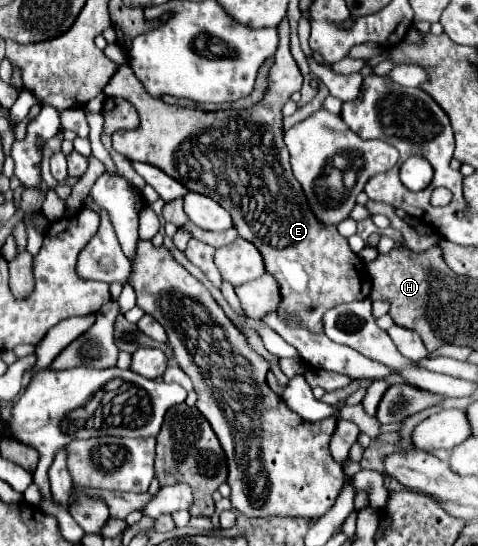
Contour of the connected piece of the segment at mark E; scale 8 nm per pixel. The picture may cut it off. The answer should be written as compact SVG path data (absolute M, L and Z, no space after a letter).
M283 19L281 25L279 25L279 47L277 47L277 53L275 53L275 65L273 65L273 69L271 69L271 73L269 73L269 91L267 91L269 95L265 95L263 101L257 103L257 105L253 105L251 109L241 109L241 111L227 109L227 111L211 111L211 113L207 113L207 111L199 111L199 109L183 109L183 107L167 105L167 103L163 103L161 99L155 99L155 97L151 97L151 95L145 93L145 89L139 85L137 77L133 75L133 71L131 71L131 67L129 67L129 63L127 63L125 51L123 51L119 45L107 45L105 55L107 55L109 59L113 59L113 63L117 63L117 71L115 71L113 79L105 85L105 95L107 97L123 98L127 99L127 101L131 101L131 103L135 105L139 117L141 117L141 127L139 127L137 131L117 131L117 133L113 135L113 149L115 149L117 153L125 155L129 161L141 161L141 163L155 165L155 167L159 167L163 173L167 173L169 177L173 177L175 181L179 181L181 185L185 185L189 191L209 195L213 201L221 203L221 205L231 213L233 225L235 225L235 229L239 231L239 237L245 239L245 241L249 241L249 243L253 243L253 245L261 251L261 257L265 259L265 271L277 279L279 291L281 291L281 307L279 307L281 313L293 313L293 311L295 311L297 315L301 315L301 317L299 317L299 319L301 319L301 321L299 321L301 325L305 325L305 327L307 327L309 331L313 331L313 333L323 333L321 317L323 317L323 313L325 313L327 309L333 309L333 307L339 305L339 303L347 303L347 301L357 301L357 299L369 297L369 293L371 293L371 281L369 281L369 273L367 273L367 269L365 269L365 263L349 249L347 239L341 237L341 235L337 233L335 227L325 227L325 223L321 223L321 221L313 215L313 211L309 211L309 203L307 203L307 199L305 199L305 193L301 191L301 185L297 183L295 175L291 173L289 153L287 153L287 147L285 147L285 141L283 141L283 113L281 113L281 109L283 109L283 105L291 99L291 95L293 95L295 91L301 89L301 85L303 85L303 75L301 75L301 71L299 71L295 59L293 59L291 53L289 53L289 23L287 23L287 19Z

